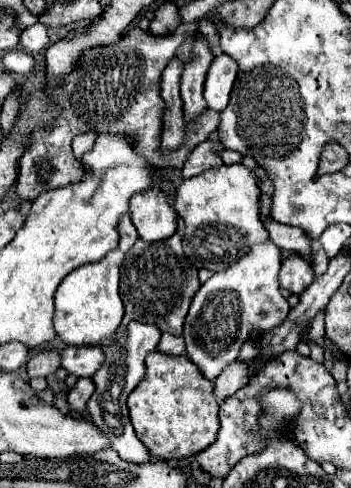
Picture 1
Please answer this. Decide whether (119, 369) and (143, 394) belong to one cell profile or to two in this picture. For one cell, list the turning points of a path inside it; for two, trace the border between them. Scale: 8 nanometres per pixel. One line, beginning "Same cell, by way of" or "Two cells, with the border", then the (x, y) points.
Two cells, with the border (152, 458), (146, 446), (135, 434), (135, 429), (129, 416), (127, 400), (129, 394), (133, 392), (137, 384), (145, 377), (146, 357), (157, 349)

